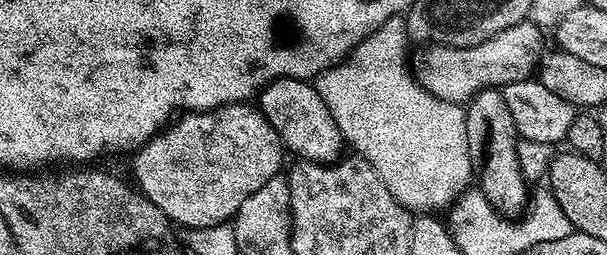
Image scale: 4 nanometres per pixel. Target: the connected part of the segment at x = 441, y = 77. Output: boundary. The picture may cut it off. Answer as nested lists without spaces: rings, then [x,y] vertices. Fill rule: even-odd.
[[[526,19],[499,31],[499,35],[491,35],[491,39],[478,45],[462,49],[449,49],[445,45],[426,48],[426,53],[421,57],[421,73],[419,69],[421,86],[444,101],[461,103],[481,89],[504,87],[512,81],[532,78],[538,72],[543,56],[541,34],[542,27]]]

